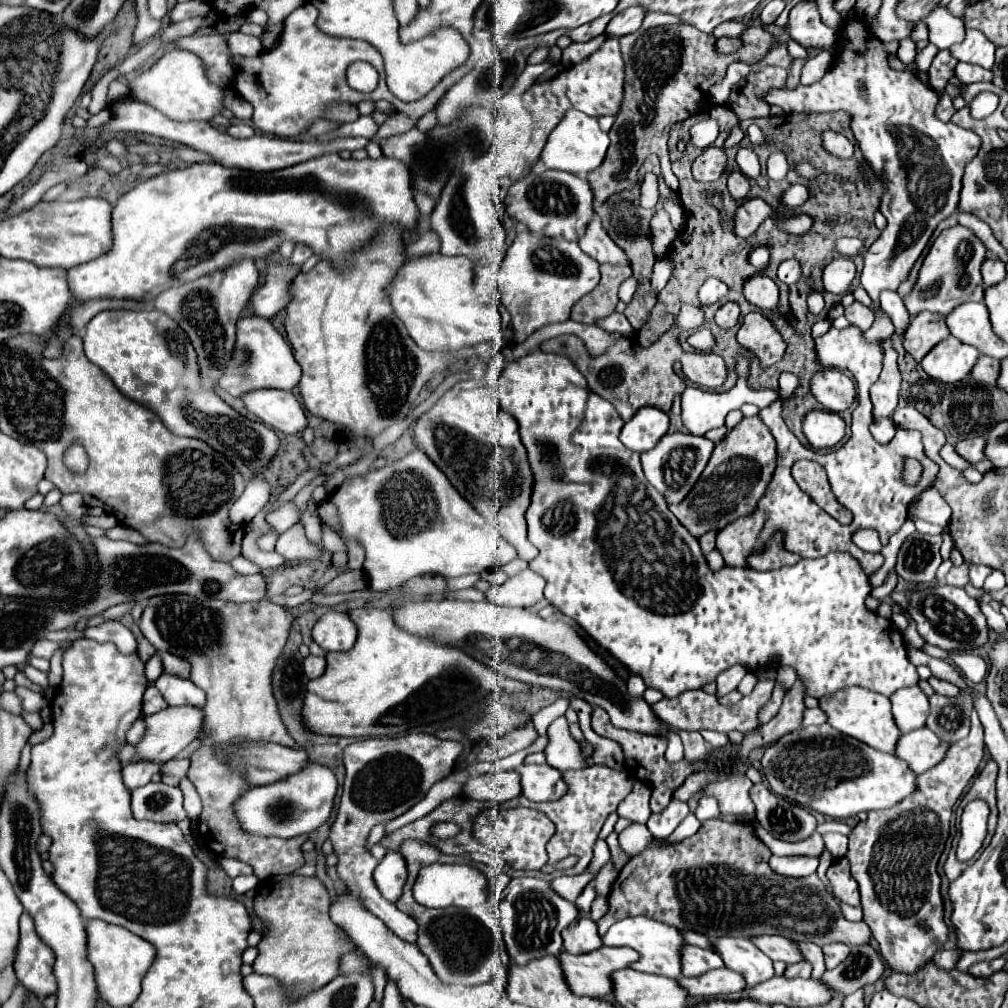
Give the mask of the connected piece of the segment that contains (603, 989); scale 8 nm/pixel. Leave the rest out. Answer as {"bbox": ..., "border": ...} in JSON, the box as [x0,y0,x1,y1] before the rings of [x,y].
{"bbox":[556,946,640,998],"border":[[[600,946],[596,952],[588,954],[568,954],[562,950],[556,954],[556,958],[562,964],[568,988],[576,996],[602,998],[610,994],[610,972],[630,966],[640,956],[628,946]]]}

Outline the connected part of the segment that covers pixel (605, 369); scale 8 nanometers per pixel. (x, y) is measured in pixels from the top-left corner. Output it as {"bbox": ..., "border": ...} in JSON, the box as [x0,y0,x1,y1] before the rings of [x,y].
{"bbox":[540,306,704,422],"border":[[[684,306],[676,318],[676,328],[662,335],[650,348],[642,348],[640,344],[636,344],[636,340],[624,338],[624,340],[618,340],[614,346],[610,346],[606,350],[606,354],[594,358],[588,354],[586,344],[578,336],[562,334],[558,338],[542,342],[540,350],[568,356],[576,364],[576,368],[582,372],[582,376],[586,378],[588,388],[592,392],[596,392],[598,396],[606,398],[608,402],[612,402],[616,412],[620,414],[620,418],[624,422],[628,422],[634,416],[634,412],[642,406],[654,406],[654,408],[668,412],[672,406],[674,394],[684,392],[686,382],[678,374],[674,374],[674,370],[672,370],[672,364],[684,354],[676,338],[678,338],[680,330],[702,326],[702,322],[704,322],[702,308]]]}

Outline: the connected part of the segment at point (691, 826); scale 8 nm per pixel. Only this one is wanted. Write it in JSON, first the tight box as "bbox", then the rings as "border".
{"bbox":[666,814,700,842],"border":[[[688,814],[682,822],[680,822],[680,826],[666,838],[666,840],[670,840],[670,842],[678,842],[678,840],[684,840],[684,838],[688,838],[688,836],[692,836],[692,834],[696,834],[698,830],[700,830],[700,822],[698,822],[698,818],[694,816],[694,814]]]}

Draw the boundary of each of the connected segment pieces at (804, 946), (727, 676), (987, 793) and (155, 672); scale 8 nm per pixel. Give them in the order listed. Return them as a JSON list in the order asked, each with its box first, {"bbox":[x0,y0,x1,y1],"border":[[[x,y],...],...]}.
[{"bbox":[797,941,826,979],"border":[[[809,941],[797,942],[798,948],[802,955],[812,965],[812,978],[818,979],[822,976],[822,972],[826,970],[824,955],[822,949]]]},{"bbox":[716,666,750,696],"border":[[[732,666],[732,668],[728,668],[726,672],[722,672],[722,674],[718,676],[718,680],[716,680],[716,686],[718,686],[716,696],[724,696],[724,694],[732,692],[732,690],[738,686],[738,682],[740,682],[748,672],[750,672],[750,670],[744,668],[744,666]]]},{"bbox":[960,758,998,846],"border":[[[988,758],[984,770],[976,776],[972,788],[966,792],[964,800],[960,802],[960,804],[968,804],[972,800],[982,800],[984,798],[984,802],[988,804],[990,818],[988,818],[988,836],[984,840],[984,846],[990,844],[990,838],[996,830],[996,816],[998,816],[998,810],[996,810],[996,774],[998,774],[998,764],[992,758]]]},{"bbox":[146,654,162,684],"border":[[[156,654],[156,656],[152,656],[152,658],[148,660],[148,664],[146,664],[146,678],[148,678],[148,682],[152,684],[160,674],[162,674],[162,664],[160,664],[160,660],[158,660],[158,654]]]}]

